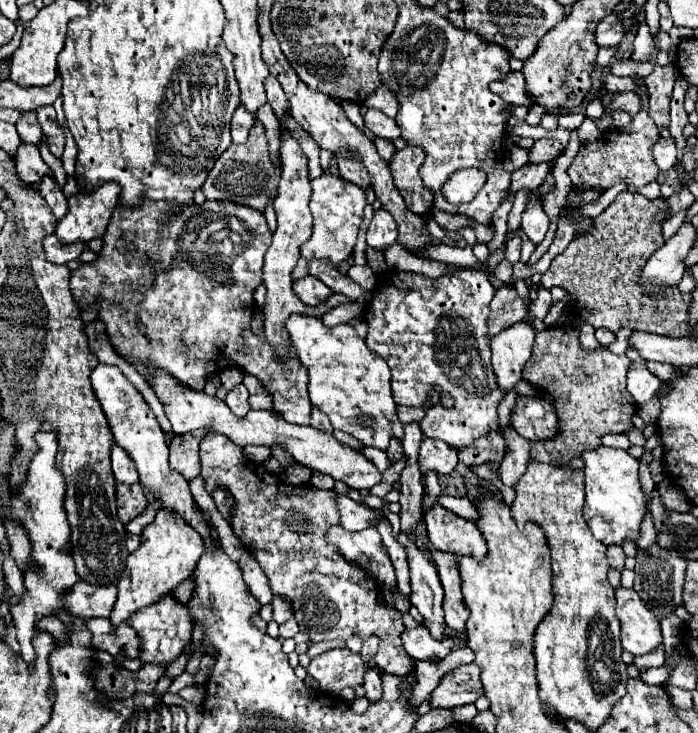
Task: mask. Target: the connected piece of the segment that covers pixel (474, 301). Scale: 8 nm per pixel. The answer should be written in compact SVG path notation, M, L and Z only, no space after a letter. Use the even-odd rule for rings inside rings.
M457 269L453 273L431 279L421 273L397 271L393 275L379 275L377 287L387 291L371 291L371 301L367 305L365 321L369 325L365 343L367 347L383 357L391 369L391 391L397 405L421 407L425 411L421 431L425 437L441 439L451 447L471 445L479 435L489 429L499 429L497 425L497 405L503 397L495 383L491 369L491 349L487 337L487 317L489 301L495 289L491 287L487 275L475 269ZM437 391L441 397L451 395L455 405L449 409L441 401L429 405L429 393Z

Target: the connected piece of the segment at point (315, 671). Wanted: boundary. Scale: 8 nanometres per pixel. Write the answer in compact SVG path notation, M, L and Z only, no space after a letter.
M347 647L329 649L317 655L307 667L309 675L315 677L319 681L319 687L329 695L339 693L345 687L355 689L357 685L363 685L365 673L369 669L377 669L379 675L385 675L385 671L377 667L373 657L365 661L361 653L353 653Z

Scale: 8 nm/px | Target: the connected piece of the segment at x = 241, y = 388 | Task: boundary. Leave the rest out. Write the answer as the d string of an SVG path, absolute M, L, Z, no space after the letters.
M243 383L235 385L235 387L227 393L225 403L231 407L231 411L233 411L237 417L247 415L247 411L249 411L249 403L247 403L247 387L245 387Z

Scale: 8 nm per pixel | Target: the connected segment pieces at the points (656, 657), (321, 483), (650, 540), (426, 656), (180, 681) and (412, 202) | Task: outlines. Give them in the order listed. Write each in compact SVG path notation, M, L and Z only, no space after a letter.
M661 643L655 651L643 655L643 657L635 657L633 663L635 663L639 669L643 669L643 667L657 667L657 665L663 665L663 663L665 663L665 649L663 649L663 643Z
M313 471L309 483L315 485L315 487L319 487L319 489L333 489L333 483L335 483L335 481L331 479L331 475L323 475L323 473L319 473L319 471Z
M647 511L647 519L643 519L643 531L639 531L639 543L637 543L637 551L647 549L649 545L653 545L657 539L657 531L653 525L653 517L651 511Z
M423 625L405 627L403 633L401 633L401 641L403 641L405 651L411 657L421 659L421 661L431 661L435 657L445 657L451 651L451 647L453 647L451 639L445 639L445 641L433 639L429 635L427 627L423 627Z
M184 672L174 678L174 681L168 688L168 691L171 693L177 693L177 691L180 691L183 687L187 686L188 684L192 684L193 682L206 682L208 677L209 675L201 675L201 672L196 675L191 675L187 672Z
M407 145L403 151L397 151L389 161L395 187L403 195L407 207L417 215L423 215L433 205L433 193L423 185L419 177L423 157L425 155L421 147Z

